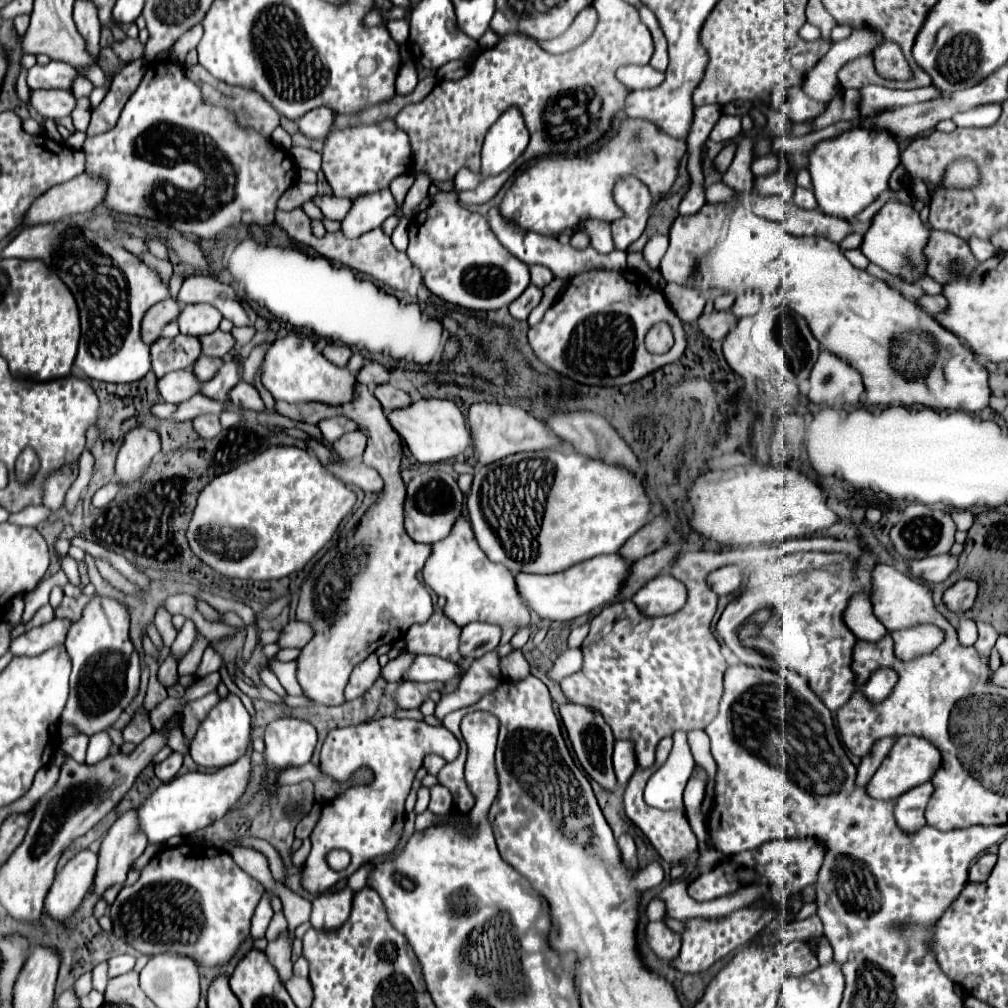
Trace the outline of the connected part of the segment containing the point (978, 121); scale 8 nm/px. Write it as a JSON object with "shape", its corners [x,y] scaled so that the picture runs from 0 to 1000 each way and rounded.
{"shape":[[[973,103],[959,111],[949,111],[945,115],[945,121],[949,125],[983,125],[991,115],[993,115],[991,103]]]}

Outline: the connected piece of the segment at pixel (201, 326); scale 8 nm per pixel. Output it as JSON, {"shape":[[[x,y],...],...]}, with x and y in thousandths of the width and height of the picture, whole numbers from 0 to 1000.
{"shape":[[[189,302],[182,304],[182,310],[178,313],[178,327],[180,331],[209,331],[217,325],[219,310],[207,302]]]}

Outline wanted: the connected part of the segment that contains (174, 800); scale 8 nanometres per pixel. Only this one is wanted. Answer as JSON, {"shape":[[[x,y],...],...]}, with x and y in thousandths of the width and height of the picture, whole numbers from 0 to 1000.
{"shape":[[[245,748],[233,758],[219,762],[217,766],[186,766],[174,770],[170,776],[160,778],[136,804],[136,823],[146,829],[148,837],[164,837],[172,829],[188,829],[195,823],[205,821],[213,813],[221,812],[223,806],[243,786],[249,754]]]}

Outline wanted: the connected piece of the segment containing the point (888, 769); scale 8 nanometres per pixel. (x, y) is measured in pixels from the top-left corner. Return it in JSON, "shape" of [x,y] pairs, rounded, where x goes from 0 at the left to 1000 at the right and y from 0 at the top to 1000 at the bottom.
{"shape":[[[894,730],[888,734],[882,750],[876,754],[872,764],[860,778],[860,788],[870,794],[888,794],[896,786],[916,776],[922,776],[924,770],[928,770],[928,766],[932,764],[932,758],[934,758],[932,744],[922,734],[916,734],[914,730]]]}

